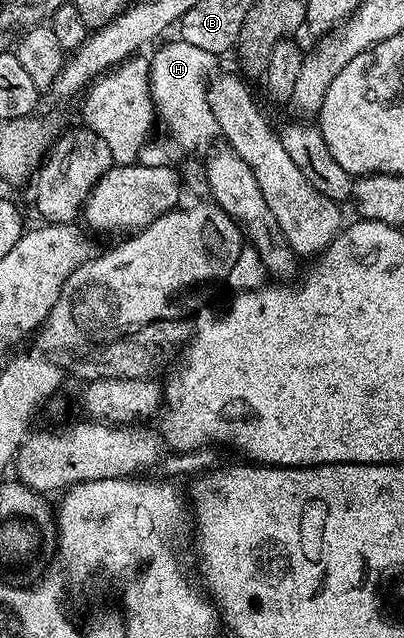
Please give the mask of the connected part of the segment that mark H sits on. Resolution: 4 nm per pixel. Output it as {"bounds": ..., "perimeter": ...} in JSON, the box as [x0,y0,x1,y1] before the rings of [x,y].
{"bounds":[149,39,218,151],"perimeter":[[[180,39],[161,46],[150,56],[149,81],[156,116],[176,143],[187,151],[203,151],[218,136],[216,118],[209,107],[207,84],[216,58]]]}

